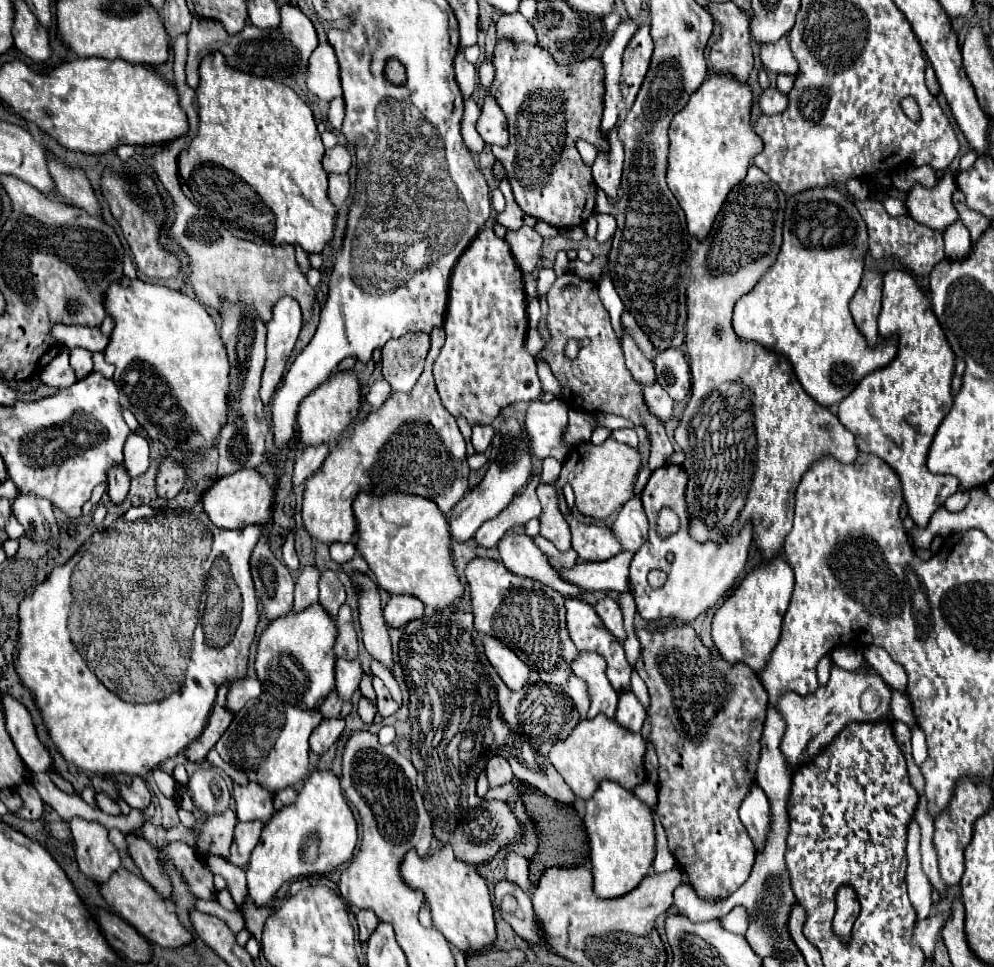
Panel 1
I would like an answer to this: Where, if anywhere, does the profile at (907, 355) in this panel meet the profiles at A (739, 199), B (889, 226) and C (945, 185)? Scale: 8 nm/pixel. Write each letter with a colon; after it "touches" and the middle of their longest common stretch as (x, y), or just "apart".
A: touches (855, 439)
B: touches (910, 273)
C: apart

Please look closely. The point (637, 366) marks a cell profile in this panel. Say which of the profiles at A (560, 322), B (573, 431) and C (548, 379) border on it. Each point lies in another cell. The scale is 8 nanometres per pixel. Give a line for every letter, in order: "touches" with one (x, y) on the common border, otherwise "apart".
A: touches (626, 366)
B: apart
C: apart

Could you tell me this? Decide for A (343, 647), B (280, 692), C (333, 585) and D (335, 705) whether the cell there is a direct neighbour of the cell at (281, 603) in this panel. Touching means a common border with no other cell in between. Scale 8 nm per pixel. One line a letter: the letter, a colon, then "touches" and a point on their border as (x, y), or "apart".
A: apart
B: touches (281, 617)
C: apart
D: apart

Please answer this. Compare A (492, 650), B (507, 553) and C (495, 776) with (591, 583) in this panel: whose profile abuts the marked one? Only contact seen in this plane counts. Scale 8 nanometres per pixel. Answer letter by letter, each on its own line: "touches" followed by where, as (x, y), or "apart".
A: apart
B: touches (568, 580)
C: apart

